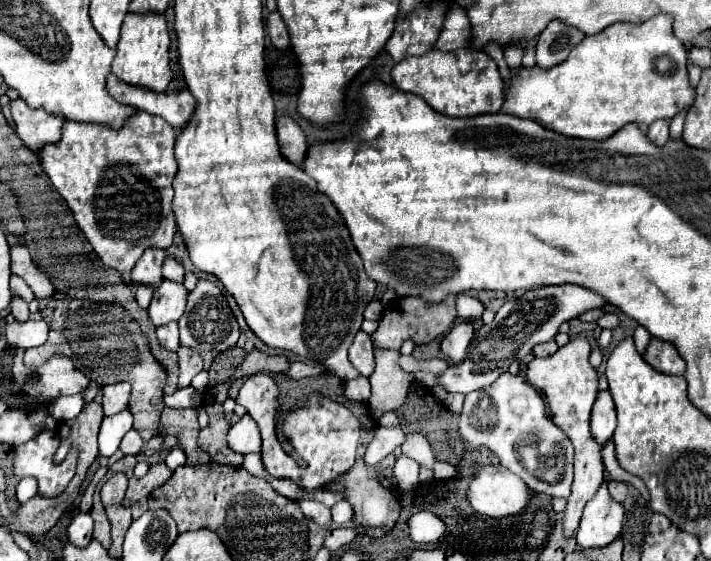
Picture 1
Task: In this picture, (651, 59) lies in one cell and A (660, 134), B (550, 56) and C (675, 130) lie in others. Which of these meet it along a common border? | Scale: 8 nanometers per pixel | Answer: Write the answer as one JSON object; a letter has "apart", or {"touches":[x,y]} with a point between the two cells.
{"A":{"touches":[659,119]},"B":{"touches":[560,62]},"C":{"touches":[676,114]}}

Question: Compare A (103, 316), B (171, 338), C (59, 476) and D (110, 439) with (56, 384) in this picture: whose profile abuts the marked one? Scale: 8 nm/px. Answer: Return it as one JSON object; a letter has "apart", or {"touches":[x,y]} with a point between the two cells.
{"A":{"touches":[55,354]},"B":"apart","C":"apart","D":"apart"}

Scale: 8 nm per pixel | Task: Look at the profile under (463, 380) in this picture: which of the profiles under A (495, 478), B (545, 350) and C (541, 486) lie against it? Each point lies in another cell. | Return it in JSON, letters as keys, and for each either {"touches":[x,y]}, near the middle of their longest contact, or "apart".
{"A":"apart","B":{"touches":[540,342]},"C":{"touches":[486,386]}}

